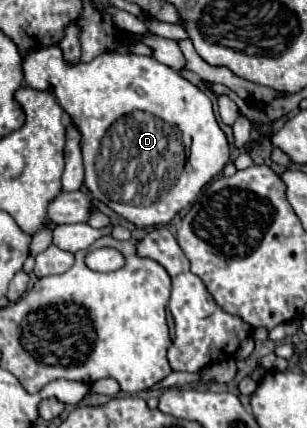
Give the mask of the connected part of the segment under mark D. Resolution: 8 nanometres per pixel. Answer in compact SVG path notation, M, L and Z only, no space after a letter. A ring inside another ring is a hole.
M52 45L30 51L24 59L22 71L24 71L24 83L34 89L46 89L46 85L54 85L54 95L60 107L72 117L72 123L80 129L82 155L86 167L84 183L90 189L92 197L106 203L110 209L114 209L118 215L122 215L136 227L154 227L170 223L176 213L196 201L200 189L208 181L212 181L218 173L222 173L224 165L230 159L228 139L214 117L212 101L206 101L208 95L202 89L194 87L190 81L186 81L180 73L176 73L168 65L156 61L154 57L142 57L132 53L126 55L104 53L90 63L68 65L62 59L60 47ZM124 165L126 165L126 181L134 179L134 183L138 183L136 197L124 197ZM168 181L172 181L174 185L170 187L170 191L166 191Z

